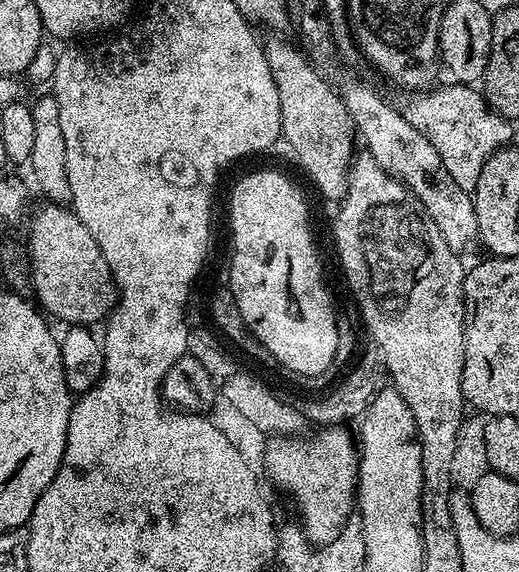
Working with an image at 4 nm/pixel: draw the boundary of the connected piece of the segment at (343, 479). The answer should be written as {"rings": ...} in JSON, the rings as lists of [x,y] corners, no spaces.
{"rings":[[[324,428],[313,436],[305,436],[273,435],[264,448],[264,464],[269,478],[292,495],[296,512],[304,523],[303,535],[312,542],[327,542],[336,535],[338,526],[353,515],[358,500],[358,448],[353,433],[351,436],[344,428]]]}

